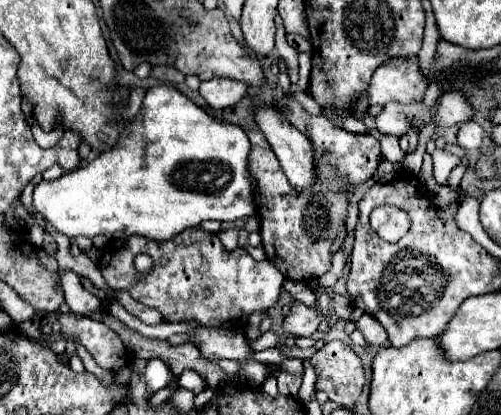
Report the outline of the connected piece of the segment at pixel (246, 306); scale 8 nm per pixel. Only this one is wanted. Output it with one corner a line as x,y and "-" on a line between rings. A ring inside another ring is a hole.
190,229
176,239
170,239
168,243
156,243
154,241
154,269
150,275
144,275
142,279
134,271
134,257
140,253
148,253
152,247
152,239
144,239
138,235
132,235
128,239
110,241
98,259
98,267
108,283
110,289
122,291
126,289
136,301
140,301
146,307
152,307
162,313
166,321
198,321
204,327
224,327
232,331
244,331
248,325
248,317
254,311
266,311
278,301
280,285
284,281
284,275
280,277
280,271
270,261
254,261
244,249
234,249
232,253
226,251
220,243
220,239
214,233
206,233
202,229

